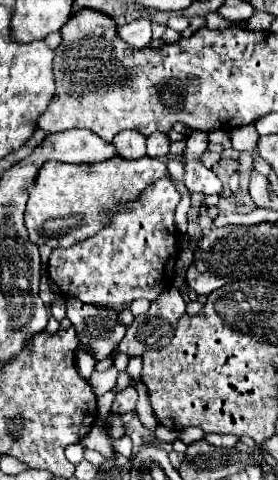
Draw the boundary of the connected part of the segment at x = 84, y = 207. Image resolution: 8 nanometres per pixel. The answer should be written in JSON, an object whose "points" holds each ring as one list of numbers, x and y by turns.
{"points":[[150,156,140,160,110,158,96,164,46,162,34,186,28,190,26,228,30,240,38,246,48,244,50,248,68,248,84,238,90,238,96,230,108,226,108,218,112,218,112,214,120,212,126,204,136,202,140,192,162,178,168,178,180,194,188,194,184,182,174,178,162,160]]}

